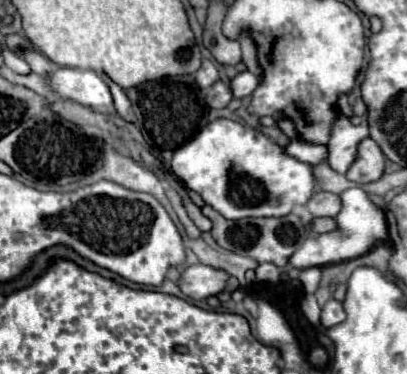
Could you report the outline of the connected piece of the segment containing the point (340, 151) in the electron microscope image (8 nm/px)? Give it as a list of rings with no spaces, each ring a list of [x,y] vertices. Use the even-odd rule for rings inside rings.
[[[338,114],[328,140],[328,164],[340,172],[346,174],[346,170],[356,160],[358,144],[368,136],[368,124],[362,122],[358,126],[350,124],[350,120],[344,114]]]

